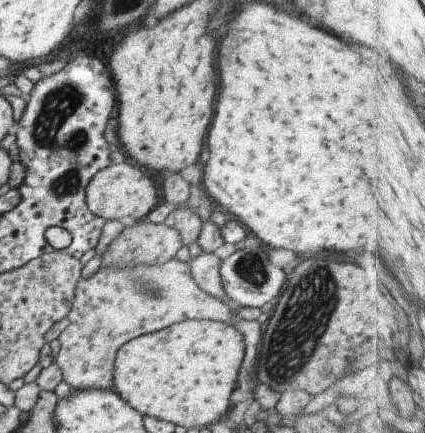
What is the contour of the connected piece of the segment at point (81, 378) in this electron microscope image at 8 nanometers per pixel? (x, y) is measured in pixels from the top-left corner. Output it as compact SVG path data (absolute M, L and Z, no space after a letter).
M172 259L166 264L137 264L128 268L106 266L99 268L92 276L80 279L74 290L74 302L68 313L68 326L59 335L60 351L54 362L62 371L63 380L72 390L112 390L114 386L114 362L116 354L126 342L166 328L186 319L206 319L230 323L232 310L220 300L206 294L192 278L191 265L188 262Z

